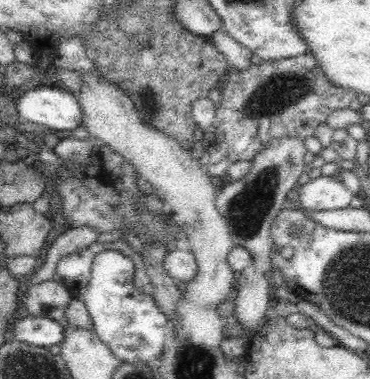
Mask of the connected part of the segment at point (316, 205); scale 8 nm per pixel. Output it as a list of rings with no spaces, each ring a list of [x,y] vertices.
[[[323,174],[297,186],[297,193],[302,209],[310,211],[344,209],[350,205],[354,196],[338,178]]]

